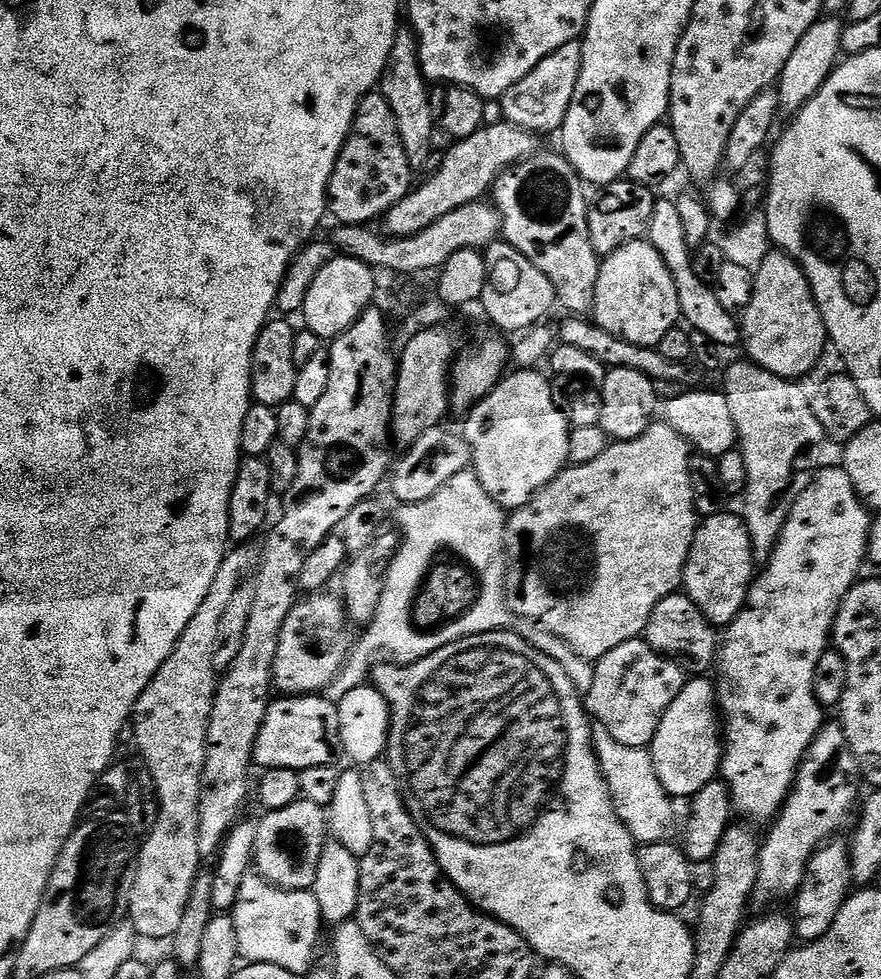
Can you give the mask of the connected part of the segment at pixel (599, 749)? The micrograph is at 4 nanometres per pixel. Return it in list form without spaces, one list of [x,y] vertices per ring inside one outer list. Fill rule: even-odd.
[[[596,724],[592,729],[592,745],[608,783],[618,818],[626,830],[630,830],[632,839],[640,846],[669,843],[673,839],[672,835],[678,832],[676,808],[672,805],[675,804],[673,797],[664,789],[654,770],[651,751],[638,746],[622,746],[622,742],[612,737],[610,730],[601,724]]]

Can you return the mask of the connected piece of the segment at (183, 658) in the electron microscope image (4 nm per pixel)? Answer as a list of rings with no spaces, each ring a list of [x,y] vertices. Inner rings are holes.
[[[236,546],[225,555],[222,566],[218,566],[218,574],[214,574],[214,582],[210,582],[210,594],[206,594],[206,598],[202,598],[202,606],[198,606],[198,614],[194,614],[194,618],[190,618],[190,626],[186,626],[186,630],[182,634],[182,638],[174,646],[174,650],[170,654],[170,658],[166,658],[166,662],[158,670],[158,674],[154,674],[154,678],[150,682],[150,686],[146,686],[146,690],[138,698],[136,709],[132,711],[130,717],[130,728],[136,731],[136,744],[140,747],[140,752],[144,755],[142,760],[143,767],[150,770],[150,774],[156,783],[156,798],[160,801],[160,809],[158,810],[158,818],[154,822],[154,830],[149,836],[143,837],[142,843],[138,848],[138,859],[136,861],[136,881],[134,889],[131,890],[131,902],[129,904],[129,917],[131,924],[135,928],[137,934],[142,937],[150,937],[158,940],[168,940],[178,930],[178,925],[182,922],[182,912],[185,910],[186,902],[192,893],[193,882],[196,880],[197,874],[202,871],[202,861],[198,854],[198,806],[200,805],[200,783],[202,782],[202,766],[206,758],[206,738],[208,737],[208,719],[212,713],[212,700],[216,697],[216,685],[218,683],[218,673],[214,666],[214,642],[218,642],[218,625],[222,614],[226,611],[226,605],[233,600],[234,594],[245,583],[248,567],[253,567],[254,556],[247,552],[247,547]]]

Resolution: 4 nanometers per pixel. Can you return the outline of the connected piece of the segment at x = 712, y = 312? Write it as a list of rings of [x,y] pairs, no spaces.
[[[657,199],[654,206],[654,218],[650,218],[647,241],[658,250],[662,262],[666,262],[666,270],[674,278],[674,286],[678,290],[678,306],[683,323],[691,331],[701,331],[715,346],[721,349],[732,348],[741,343],[742,328],[737,317],[718,302],[718,294],[715,287],[702,279],[694,272],[692,258],[694,249],[686,244],[685,228],[682,226],[681,215],[678,212],[677,201],[675,199]]]

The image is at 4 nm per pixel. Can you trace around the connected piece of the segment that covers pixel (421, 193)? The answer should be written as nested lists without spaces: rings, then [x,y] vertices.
[[[507,122],[500,124],[485,123],[470,138],[455,141],[452,149],[440,160],[436,173],[425,184],[417,183],[382,217],[383,235],[406,238],[418,234],[418,230],[426,230],[426,226],[434,226],[438,218],[446,218],[450,210],[458,210],[458,206],[472,204],[475,200],[484,200],[493,191],[496,179],[509,168],[521,164],[535,156],[538,151],[537,137]]]

